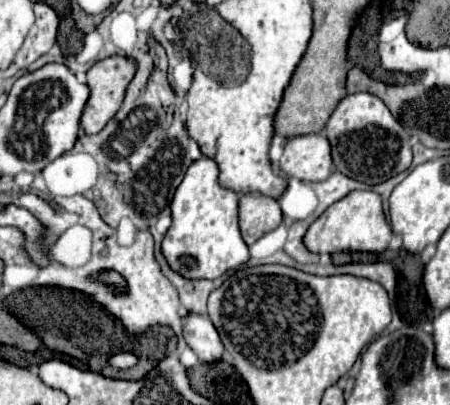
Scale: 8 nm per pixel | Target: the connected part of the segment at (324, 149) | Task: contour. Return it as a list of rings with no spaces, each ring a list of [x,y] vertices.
[[[315,133],[289,139],[281,155],[281,171],[301,181],[325,181],[333,171],[331,149],[325,135]]]

